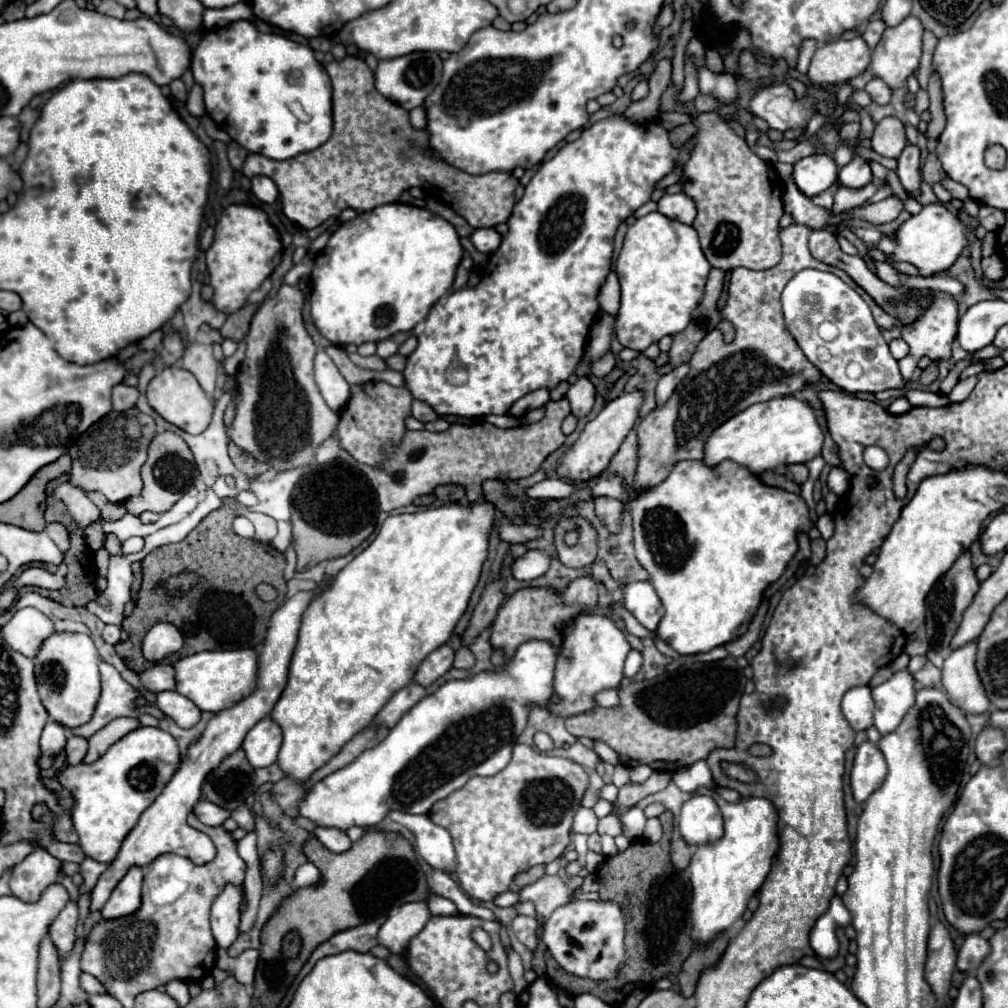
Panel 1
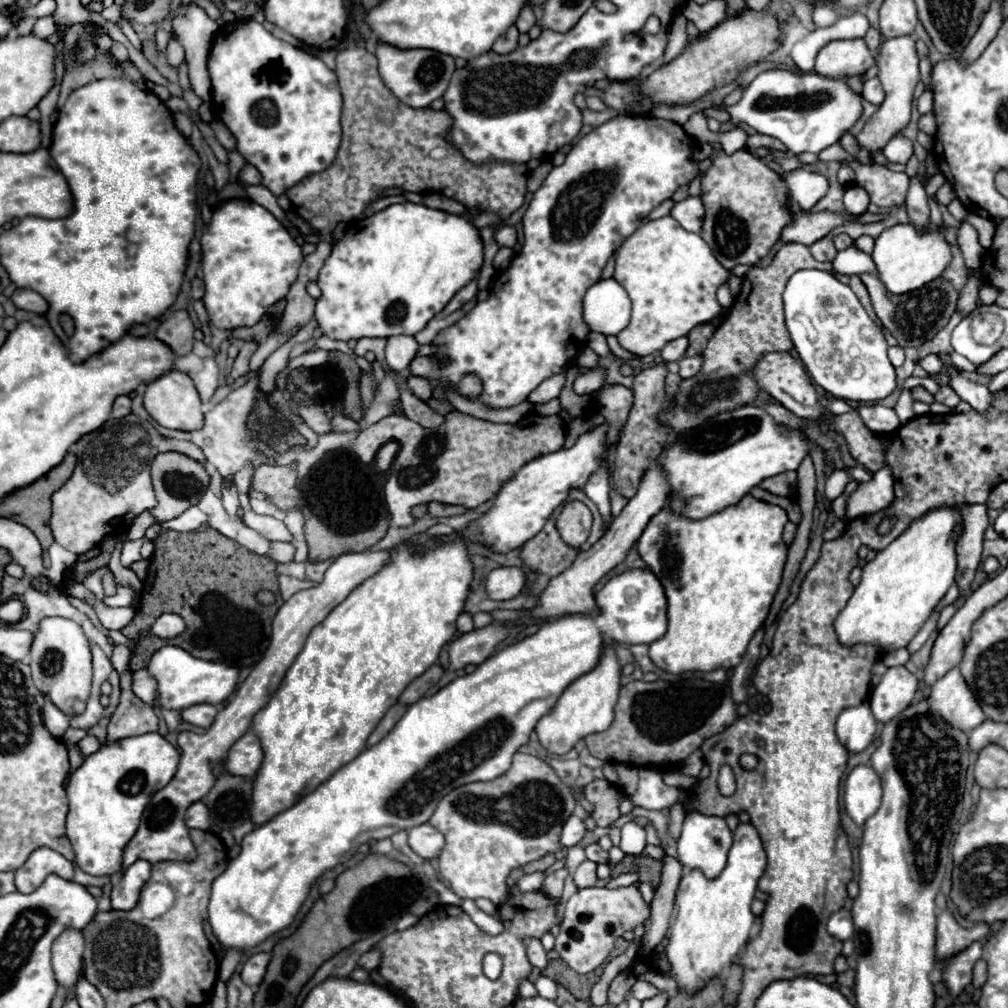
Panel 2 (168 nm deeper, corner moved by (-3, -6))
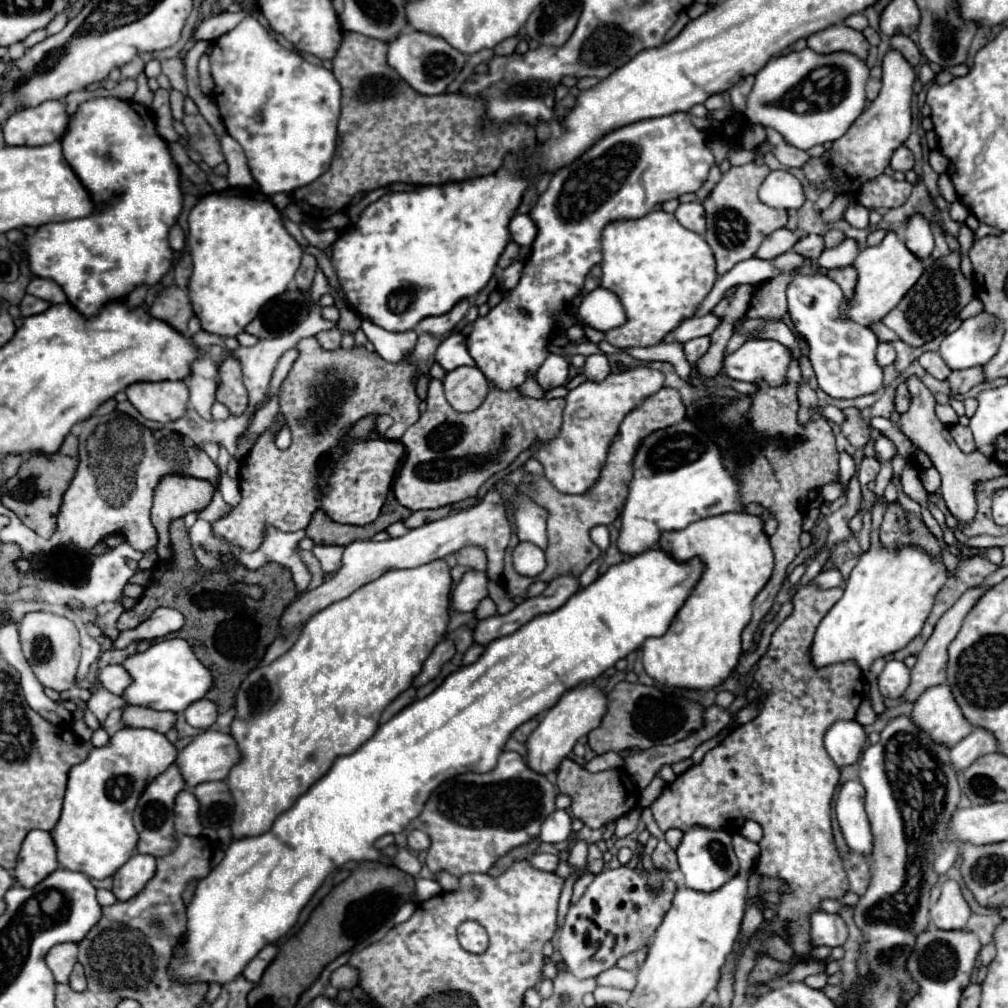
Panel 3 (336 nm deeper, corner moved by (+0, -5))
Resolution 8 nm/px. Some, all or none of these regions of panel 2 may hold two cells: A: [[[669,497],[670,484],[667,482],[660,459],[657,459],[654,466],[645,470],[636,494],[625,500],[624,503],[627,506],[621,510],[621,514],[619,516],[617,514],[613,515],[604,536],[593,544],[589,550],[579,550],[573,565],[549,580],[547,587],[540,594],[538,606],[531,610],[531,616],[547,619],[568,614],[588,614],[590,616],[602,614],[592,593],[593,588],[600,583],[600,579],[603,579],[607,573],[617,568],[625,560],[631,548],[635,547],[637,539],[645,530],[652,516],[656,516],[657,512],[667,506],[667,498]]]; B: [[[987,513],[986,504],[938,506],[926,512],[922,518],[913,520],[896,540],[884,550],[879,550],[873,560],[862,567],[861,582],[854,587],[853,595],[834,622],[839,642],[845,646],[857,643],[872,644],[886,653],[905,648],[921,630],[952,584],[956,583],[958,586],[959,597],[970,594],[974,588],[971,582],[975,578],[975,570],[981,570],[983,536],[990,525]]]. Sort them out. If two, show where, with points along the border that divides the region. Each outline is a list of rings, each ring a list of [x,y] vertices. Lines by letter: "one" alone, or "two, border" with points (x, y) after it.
A: one
B: two, border (961, 506), (962, 528), (955, 548), (957, 562), (954, 582)

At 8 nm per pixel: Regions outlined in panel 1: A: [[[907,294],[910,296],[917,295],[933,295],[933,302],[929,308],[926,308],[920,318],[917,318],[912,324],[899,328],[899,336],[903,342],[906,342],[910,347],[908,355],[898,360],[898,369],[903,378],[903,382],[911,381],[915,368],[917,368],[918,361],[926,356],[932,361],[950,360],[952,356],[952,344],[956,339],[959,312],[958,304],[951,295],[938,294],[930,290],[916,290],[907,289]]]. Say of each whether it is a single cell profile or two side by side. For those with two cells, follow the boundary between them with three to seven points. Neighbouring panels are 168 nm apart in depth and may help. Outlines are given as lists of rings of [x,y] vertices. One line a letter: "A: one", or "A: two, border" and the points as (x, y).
A: one

